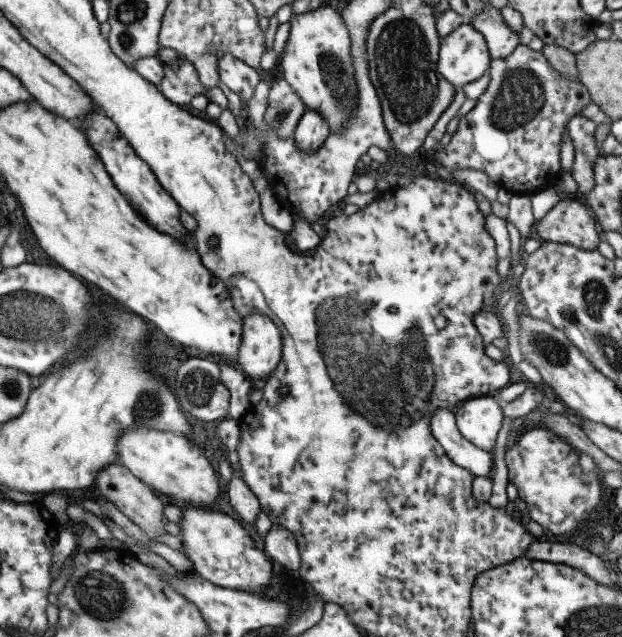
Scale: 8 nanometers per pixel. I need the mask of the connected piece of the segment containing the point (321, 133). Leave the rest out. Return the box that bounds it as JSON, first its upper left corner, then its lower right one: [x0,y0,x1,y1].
[294,110,330,152]

